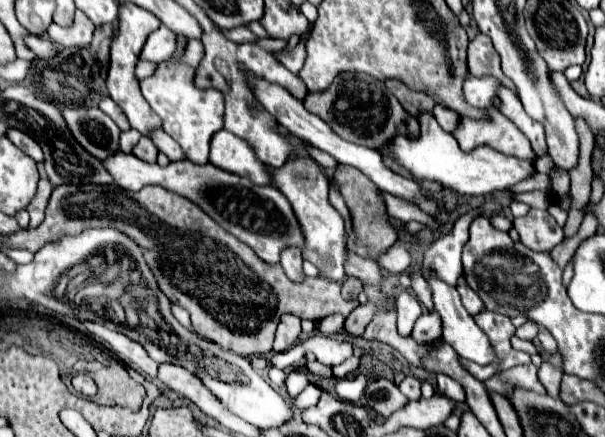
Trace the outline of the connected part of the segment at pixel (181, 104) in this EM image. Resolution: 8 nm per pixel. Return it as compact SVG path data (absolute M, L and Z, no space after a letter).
M177 38L179 48L173 54L171 60L161 62L157 72L149 78L141 80L141 92L145 100L151 104L151 108L159 114L163 120L163 130L183 148L185 158L191 162L207 162L207 150L209 150L209 140L215 132L223 128L223 96L219 90L199 90L193 84L193 74L195 70L179 64L177 56L183 50L185 38Z

